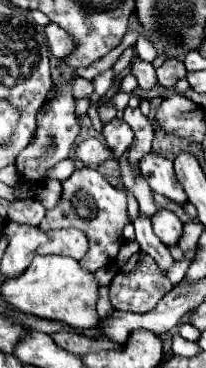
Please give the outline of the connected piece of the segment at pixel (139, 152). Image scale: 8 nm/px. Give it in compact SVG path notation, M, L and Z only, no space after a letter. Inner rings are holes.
M131 107L123 109L123 121L127 121L127 125L131 125L131 129L135 133L135 143L127 155L127 161L129 161L129 167L133 169L133 173L139 173L141 159L151 151L155 125L139 109L131 109Z

